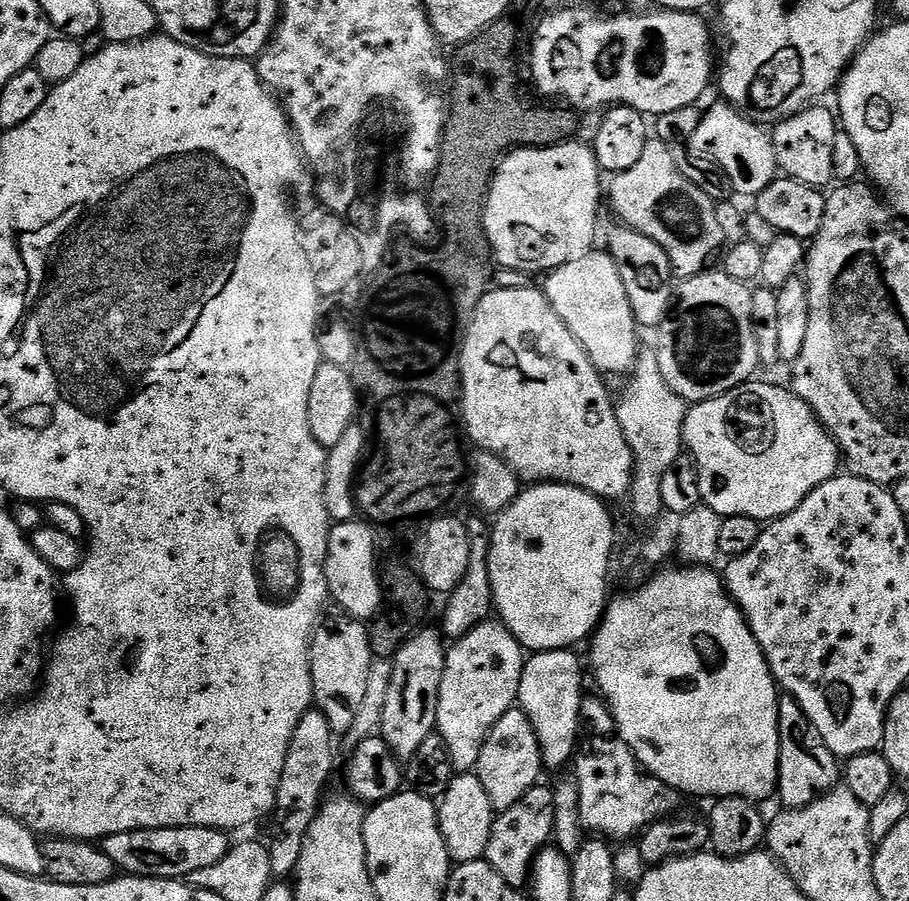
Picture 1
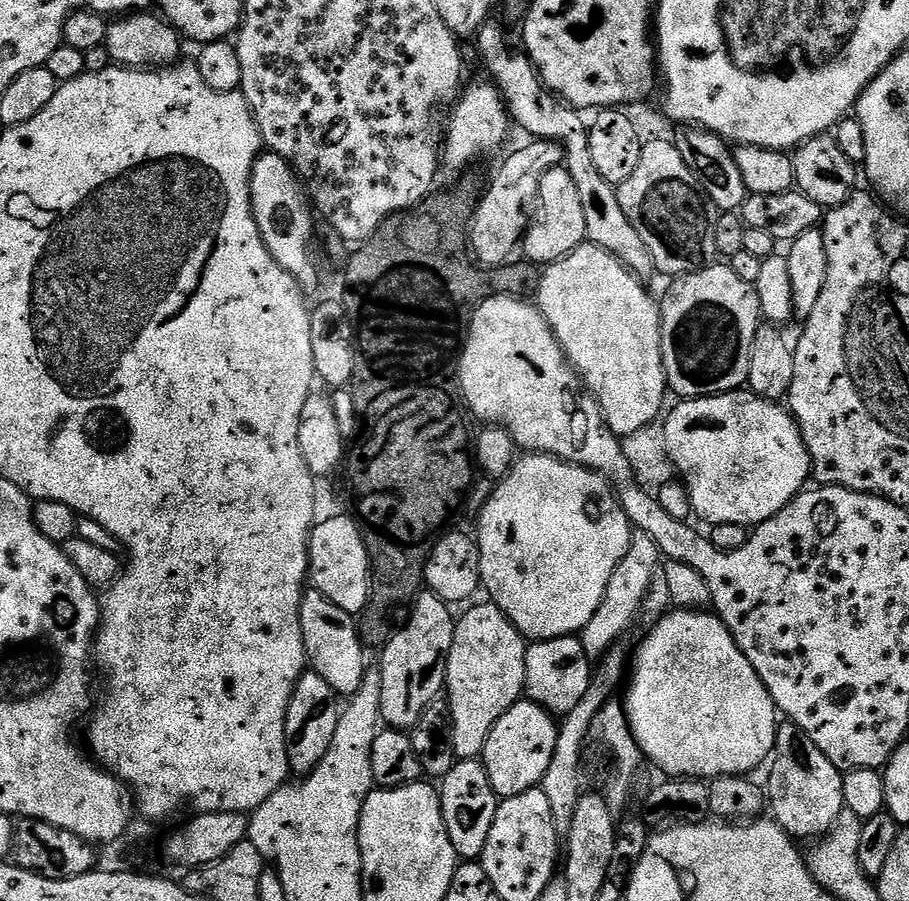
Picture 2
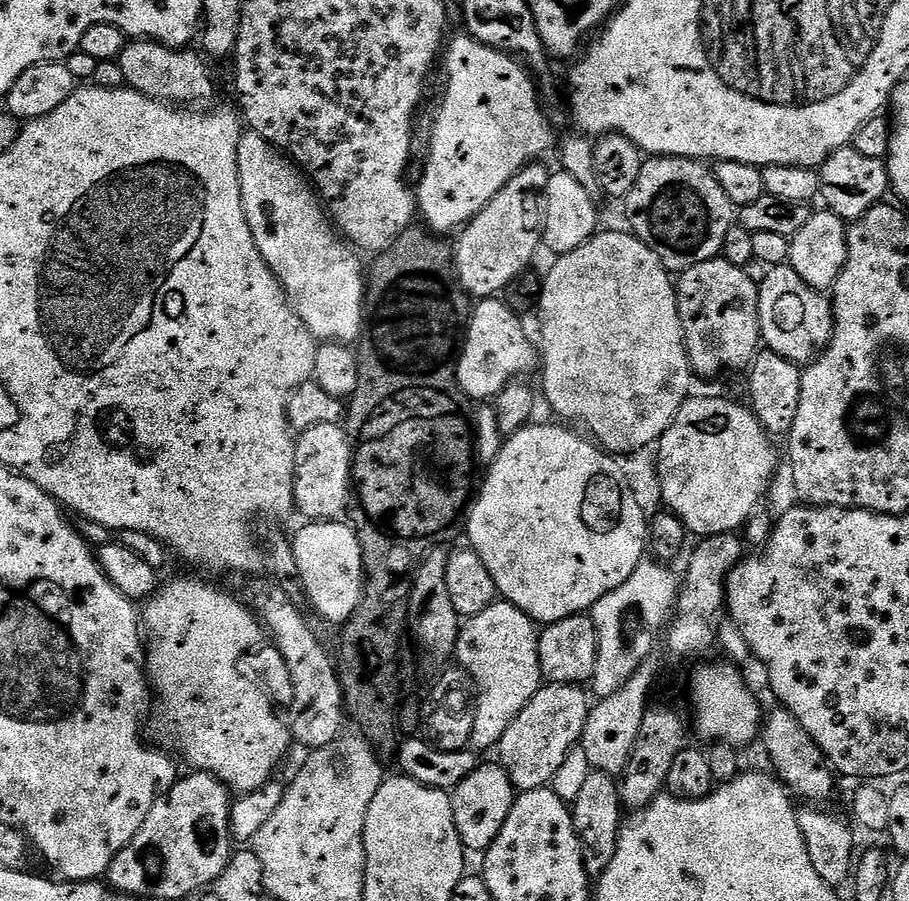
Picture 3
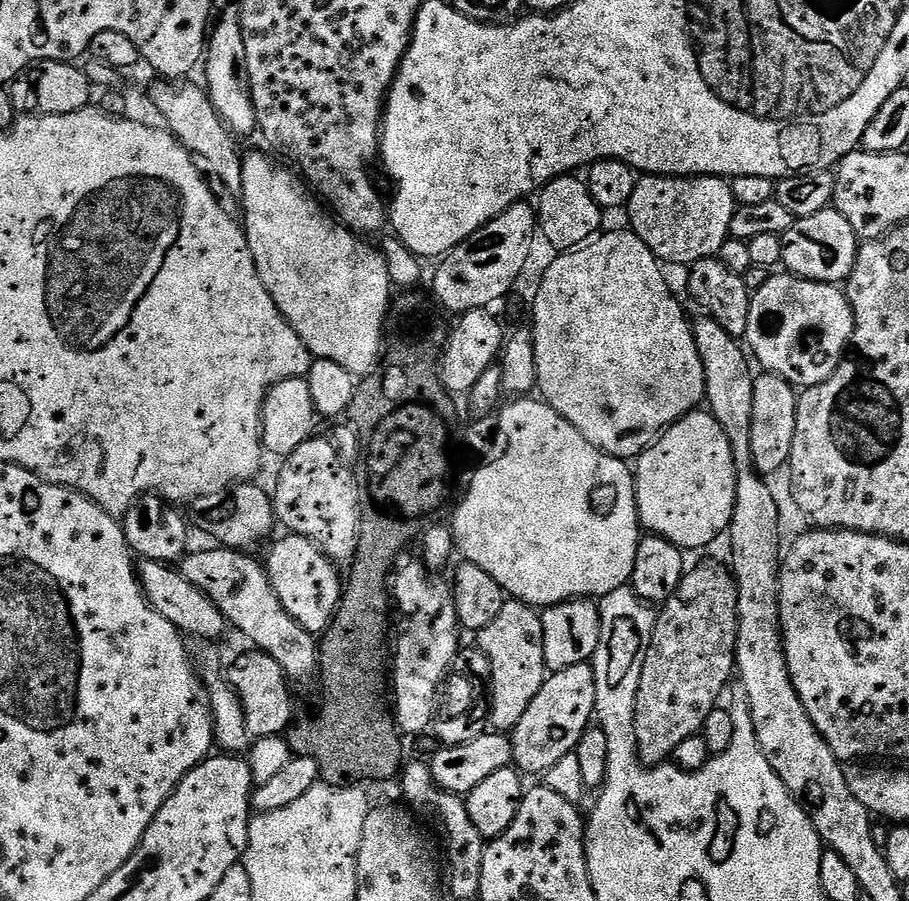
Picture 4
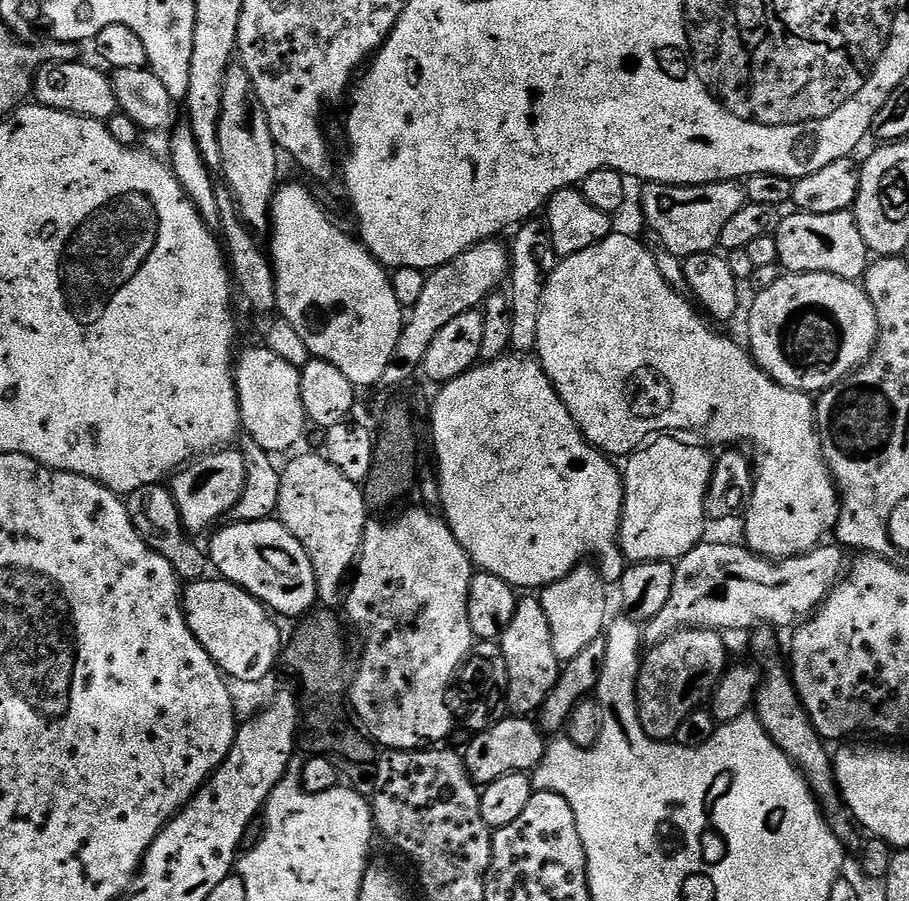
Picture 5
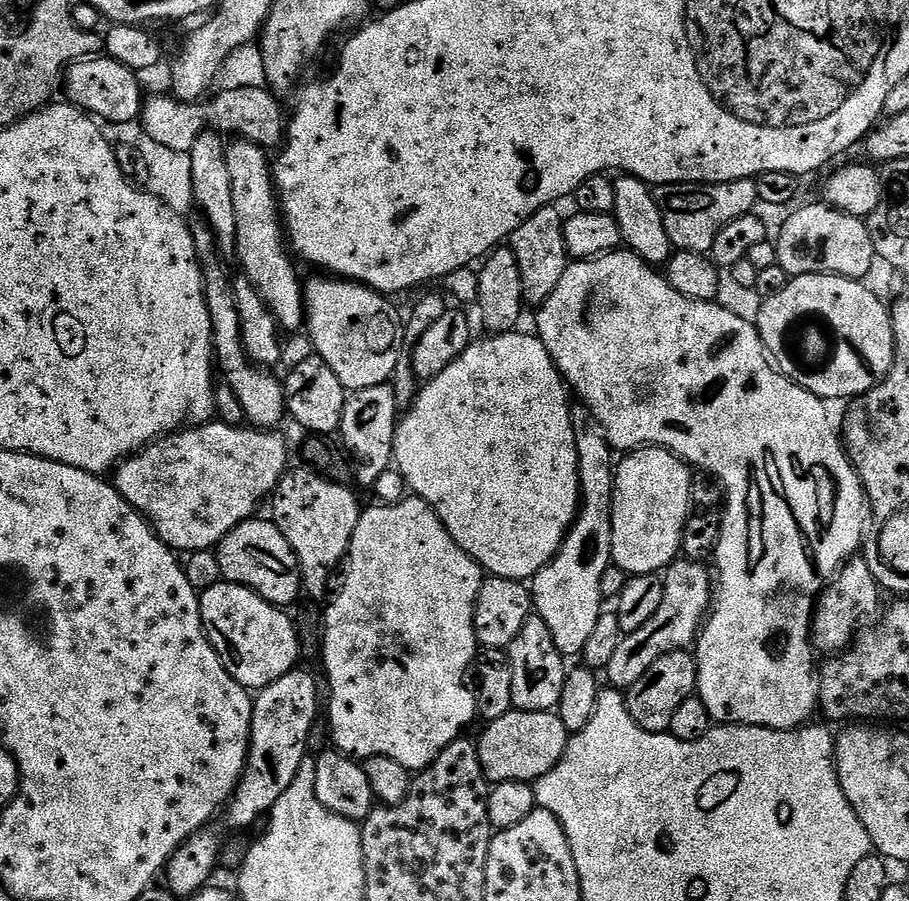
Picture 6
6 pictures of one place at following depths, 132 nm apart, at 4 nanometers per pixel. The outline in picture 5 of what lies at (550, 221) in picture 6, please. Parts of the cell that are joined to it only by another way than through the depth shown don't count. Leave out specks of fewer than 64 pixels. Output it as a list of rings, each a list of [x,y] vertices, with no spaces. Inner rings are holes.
[[[525,222],[515,229],[512,244],[510,243],[510,279],[507,281],[506,295],[508,297],[508,307],[512,314],[510,322],[510,338],[512,339],[511,351],[516,354],[532,354],[536,351],[538,342],[538,314],[542,306],[542,294],[548,281],[548,276],[556,268],[558,257],[547,227],[543,223]]]

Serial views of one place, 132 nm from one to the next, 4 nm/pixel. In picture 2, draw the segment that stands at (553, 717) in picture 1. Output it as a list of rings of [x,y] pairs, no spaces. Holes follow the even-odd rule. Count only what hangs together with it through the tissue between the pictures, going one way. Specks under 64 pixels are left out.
[[[579,635],[559,636],[549,640],[537,640],[528,644],[526,654],[526,682],[524,691],[527,699],[540,704],[547,712],[563,718],[590,690],[593,661],[588,661],[588,652]]]

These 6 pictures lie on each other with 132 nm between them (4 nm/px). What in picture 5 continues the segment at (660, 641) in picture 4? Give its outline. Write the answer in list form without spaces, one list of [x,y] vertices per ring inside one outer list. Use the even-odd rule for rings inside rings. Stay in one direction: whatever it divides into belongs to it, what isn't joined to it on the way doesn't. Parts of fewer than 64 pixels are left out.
[[[685,630],[675,632],[670,638],[666,638],[651,649],[652,652],[643,657],[640,666],[640,677],[636,679],[636,714],[640,717],[642,730],[652,740],[671,741],[675,737],[682,718],[686,718],[691,712],[697,711],[700,704],[709,699],[716,691],[720,682],[729,667],[728,648],[719,631],[716,630]]]

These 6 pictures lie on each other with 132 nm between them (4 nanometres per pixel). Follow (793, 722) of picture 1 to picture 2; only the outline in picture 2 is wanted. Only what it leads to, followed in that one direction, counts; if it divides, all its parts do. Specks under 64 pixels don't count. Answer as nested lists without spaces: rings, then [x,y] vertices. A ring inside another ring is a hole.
[[[791,722],[781,723],[776,729],[776,747],[771,764],[772,773],[766,783],[771,819],[797,842],[812,842],[827,836],[846,811],[843,798],[845,773],[836,768],[834,762],[814,746],[814,742],[810,742],[810,734]]]

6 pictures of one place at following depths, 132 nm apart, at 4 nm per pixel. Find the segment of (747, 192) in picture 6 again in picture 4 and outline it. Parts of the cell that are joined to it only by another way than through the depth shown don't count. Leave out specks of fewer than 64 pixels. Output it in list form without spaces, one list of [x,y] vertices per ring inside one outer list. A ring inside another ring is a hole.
[[[644,174],[637,179],[634,194],[630,198],[626,215],[631,231],[654,253],[656,259],[668,264],[691,266],[699,260],[715,257],[720,248],[730,239],[730,218],[734,218],[737,202],[731,183],[718,176],[653,176]]]

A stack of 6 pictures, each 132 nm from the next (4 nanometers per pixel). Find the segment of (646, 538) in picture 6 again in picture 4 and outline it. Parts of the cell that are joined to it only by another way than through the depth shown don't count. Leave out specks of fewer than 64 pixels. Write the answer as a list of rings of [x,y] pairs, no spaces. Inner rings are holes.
[[[707,410],[688,413],[675,424],[665,428],[634,460],[636,505],[640,515],[639,527],[645,533],[660,536],[681,550],[704,548],[723,537],[732,524],[736,501],[736,467],[726,430]]]

